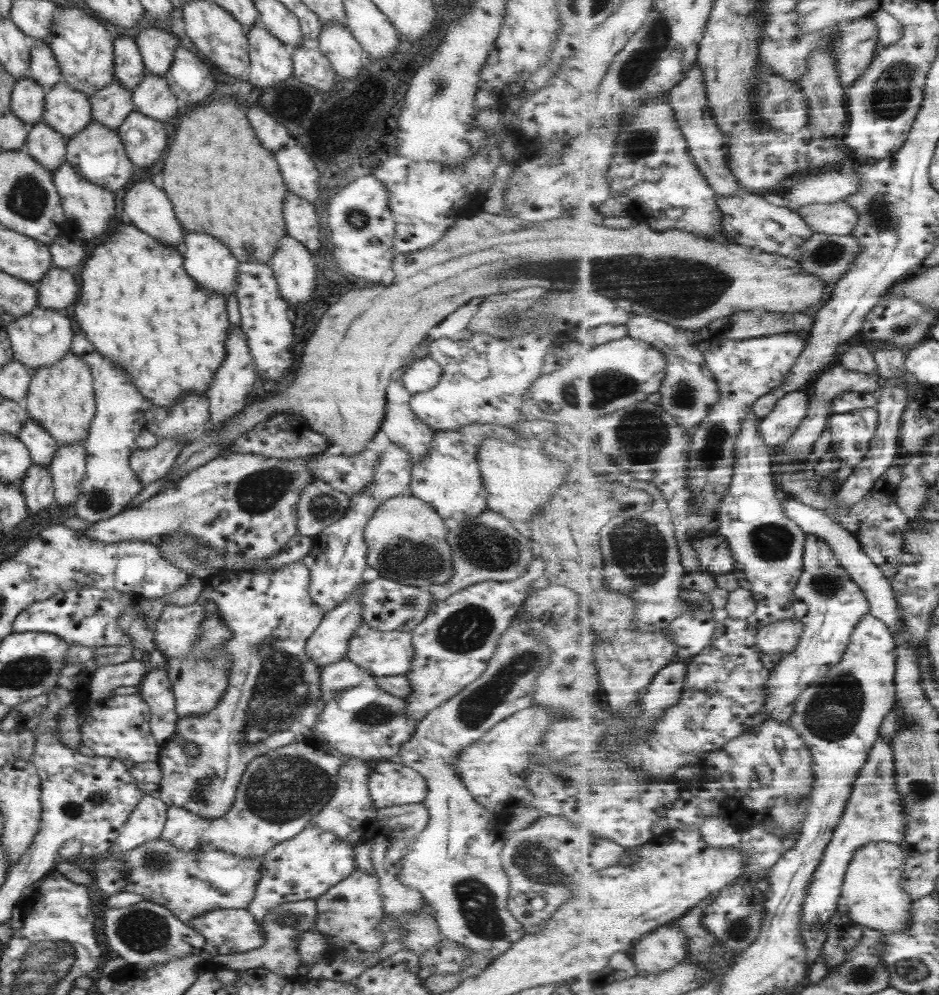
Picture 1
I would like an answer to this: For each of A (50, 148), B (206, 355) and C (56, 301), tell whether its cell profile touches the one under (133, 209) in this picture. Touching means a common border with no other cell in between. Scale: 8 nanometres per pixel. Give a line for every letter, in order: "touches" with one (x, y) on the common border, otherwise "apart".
A: apart
B: touches (152, 237)
C: apart

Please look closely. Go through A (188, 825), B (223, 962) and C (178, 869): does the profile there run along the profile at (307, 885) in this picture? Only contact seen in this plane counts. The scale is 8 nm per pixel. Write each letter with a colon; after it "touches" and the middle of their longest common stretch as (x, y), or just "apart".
A: touches (283, 841)
B: touches (280, 903)
C: touches (255, 884)

